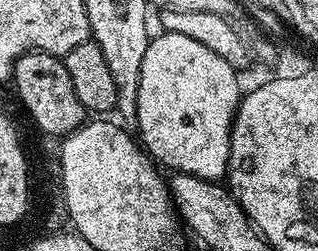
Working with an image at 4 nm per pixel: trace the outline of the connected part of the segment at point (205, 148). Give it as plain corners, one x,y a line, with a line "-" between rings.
164,31
160,33
157,39
156,36
149,38
146,57
142,57
142,81
138,85
138,109
136,110
134,126
140,130
138,139
144,150
152,156
161,168
167,169
169,167
169,172
172,173
193,175
194,177
202,177
213,181
223,180
227,176
228,162
232,156
232,121
236,117
236,110
240,107
242,98
240,79
236,75
239,75
237,68
231,67
225,59
218,57
218,53
206,49
206,45
202,45
202,41
194,41
194,37
186,37
182,33
174,33
173,31

